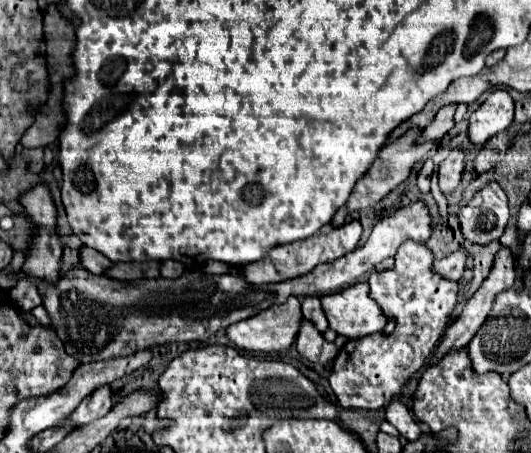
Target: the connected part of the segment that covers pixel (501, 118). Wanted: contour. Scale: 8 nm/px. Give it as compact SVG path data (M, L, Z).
M496 89L470 115L468 137L474 145L484 145L496 133L508 129L514 121L514 101L504 89Z

